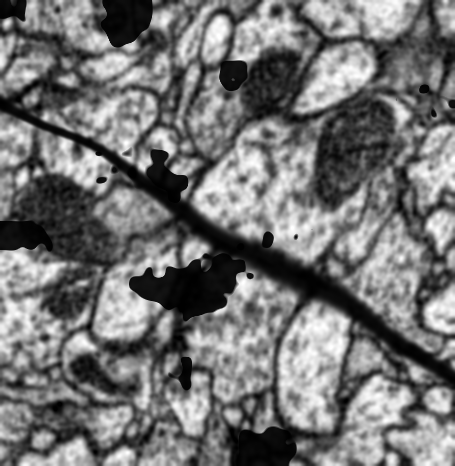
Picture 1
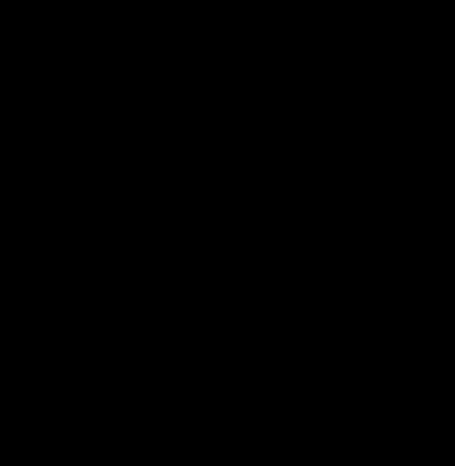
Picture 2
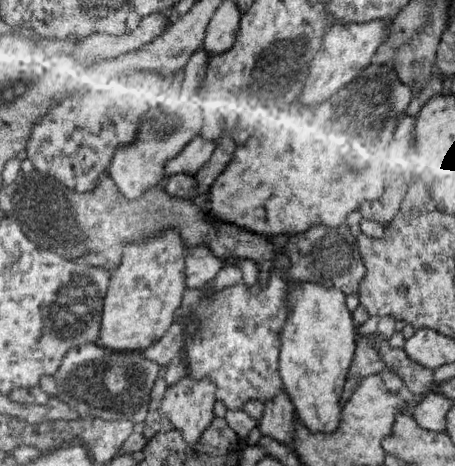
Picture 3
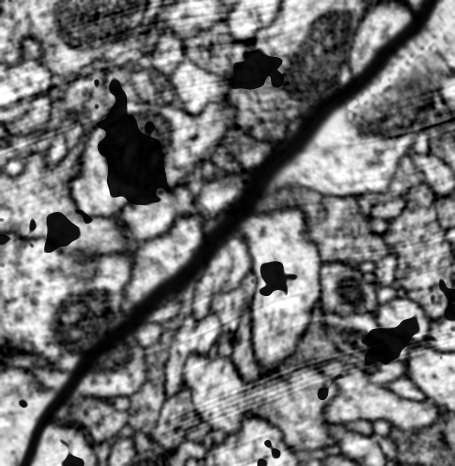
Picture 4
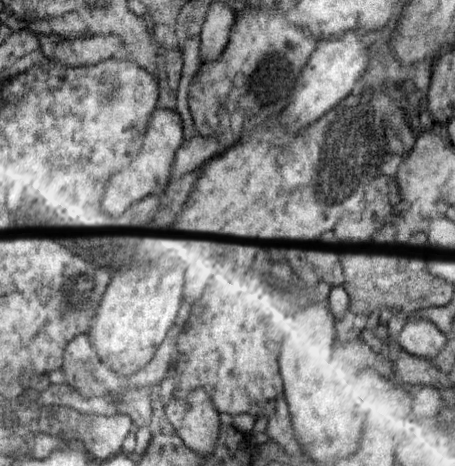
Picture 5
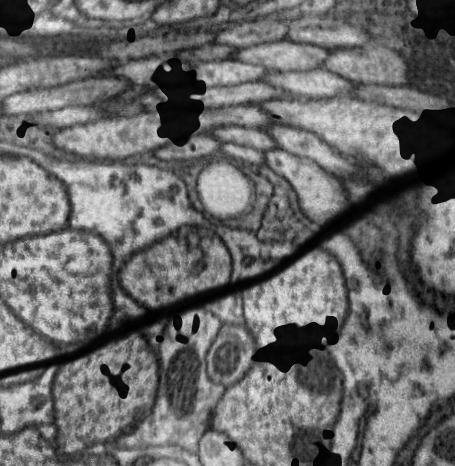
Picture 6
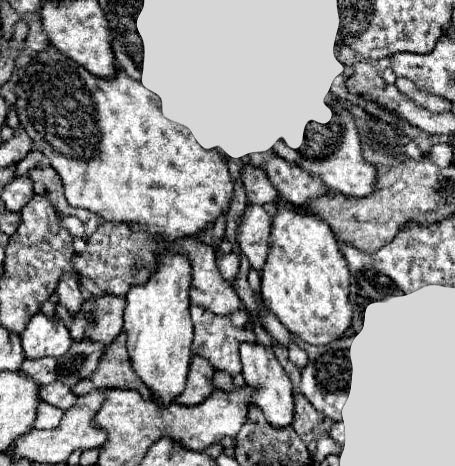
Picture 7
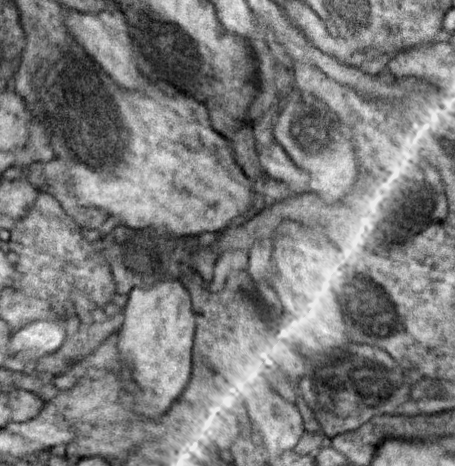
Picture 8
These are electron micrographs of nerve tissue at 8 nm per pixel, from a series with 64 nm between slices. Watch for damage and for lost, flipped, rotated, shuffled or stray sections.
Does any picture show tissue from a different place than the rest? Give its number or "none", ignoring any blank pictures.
6

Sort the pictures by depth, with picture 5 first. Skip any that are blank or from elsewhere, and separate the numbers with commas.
5, 1, 3, 8, 7, 4

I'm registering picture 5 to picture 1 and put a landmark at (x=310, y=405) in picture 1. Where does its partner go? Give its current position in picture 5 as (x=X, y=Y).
(x=323, y=405)

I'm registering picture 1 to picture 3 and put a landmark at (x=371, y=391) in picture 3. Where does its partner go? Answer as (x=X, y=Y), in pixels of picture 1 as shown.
(x=366, y=383)

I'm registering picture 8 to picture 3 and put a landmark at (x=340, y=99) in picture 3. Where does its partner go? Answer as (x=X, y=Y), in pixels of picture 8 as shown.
(x=112, y=93)

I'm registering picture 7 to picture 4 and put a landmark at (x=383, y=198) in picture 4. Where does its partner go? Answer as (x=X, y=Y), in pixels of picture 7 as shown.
(x=72, y=213)

